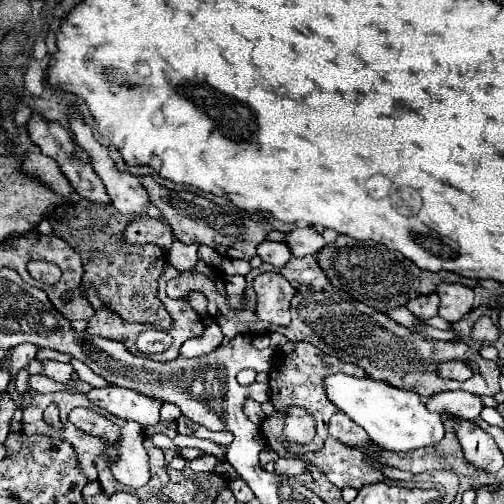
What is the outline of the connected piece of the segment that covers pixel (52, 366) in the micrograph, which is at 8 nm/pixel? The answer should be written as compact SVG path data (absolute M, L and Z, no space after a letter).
M39 360L43 366L43 374L53 378L55 382L67 382L71 378L73 366L71 364L63 364L63 362L55 362L55 360Z

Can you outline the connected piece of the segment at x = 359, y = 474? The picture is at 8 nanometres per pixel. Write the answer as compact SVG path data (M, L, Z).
M327 438L323 448L311 460L337 488L360 490L365 484L381 482L385 476L367 464L367 458L355 448L347 448L335 438Z

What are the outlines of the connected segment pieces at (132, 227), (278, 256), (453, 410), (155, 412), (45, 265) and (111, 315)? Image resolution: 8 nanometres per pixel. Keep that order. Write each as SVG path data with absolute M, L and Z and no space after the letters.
M143 216L141 220L129 222L129 226L125 228L125 234L123 234L123 242L141 244L141 246L143 244L157 244L169 252L169 248L173 244L173 232L171 232L169 224L165 224L157 218Z
M263 240L257 246L257 254L261 256L263 262L269 262L269 264L273 264L277 268L285 266L289 262L289 258L293 256L285 242L273 242L273 240Z
M455 390L455 392L439 392L435 394L429 402L427 408L433 412L447 412L459 418L467 418L467 420L475 420L481 410L483 410L483 402L479 396L471 394L471 392L463 392L463 390Z
M107 386L107 388L93 388L87 394L93 406L105 408L109 414L135 420L141 426L153 426L159 422L159 410L163 404L159 400L151 400L151 396L143 396L141 392L121 388L121 386Z
M29 262L27 270L29 270L31 278L45 282L45 284L55 284L61 278L61 270L49 262Z
M103 308L99 310L89 322L87 322L87 330L85 332L91 332L91 334L99 334L103 338L109 338L109 340L115 340L115 342L121 342L125 344L125 348L131 352L131 354L137 354L137 336L147 330L149 324L135 324L135 322L125 322L121 320L115 312L111 312L109 308Z

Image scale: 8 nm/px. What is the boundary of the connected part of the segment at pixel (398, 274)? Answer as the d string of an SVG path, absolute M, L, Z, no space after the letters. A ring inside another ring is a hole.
M343 234L337 236L335 242L325 246L323 252L317 254L317 262L325 270L325 274L333 286L343 288L355 300L359 300L371 308L377 308L377 310L405 306L407 300L413 300L415 296L433 294L441 282L461 282L461 284L471 286L471 288L475 288L479 284L479 280L461 278L453 272L421 270L413 260L407 260L403 254L389 250L383 244L355 240L351 236L343 236Z

